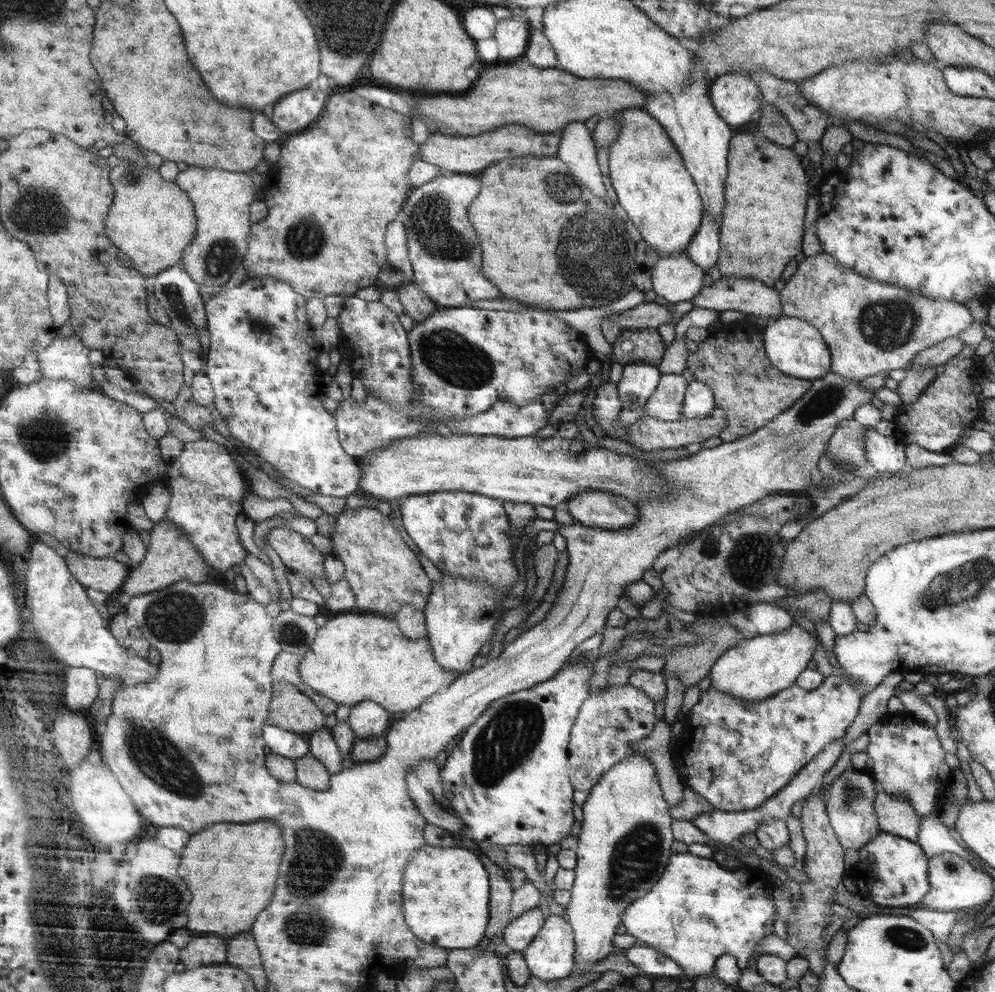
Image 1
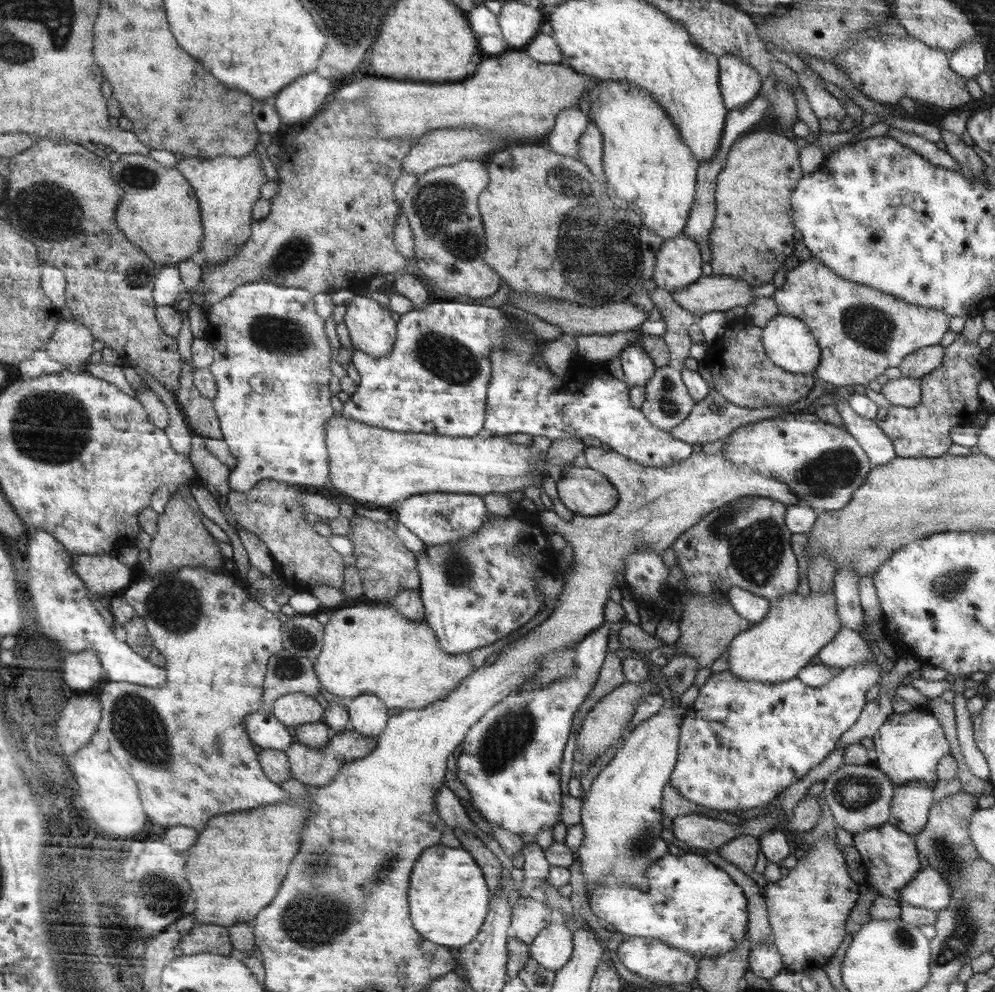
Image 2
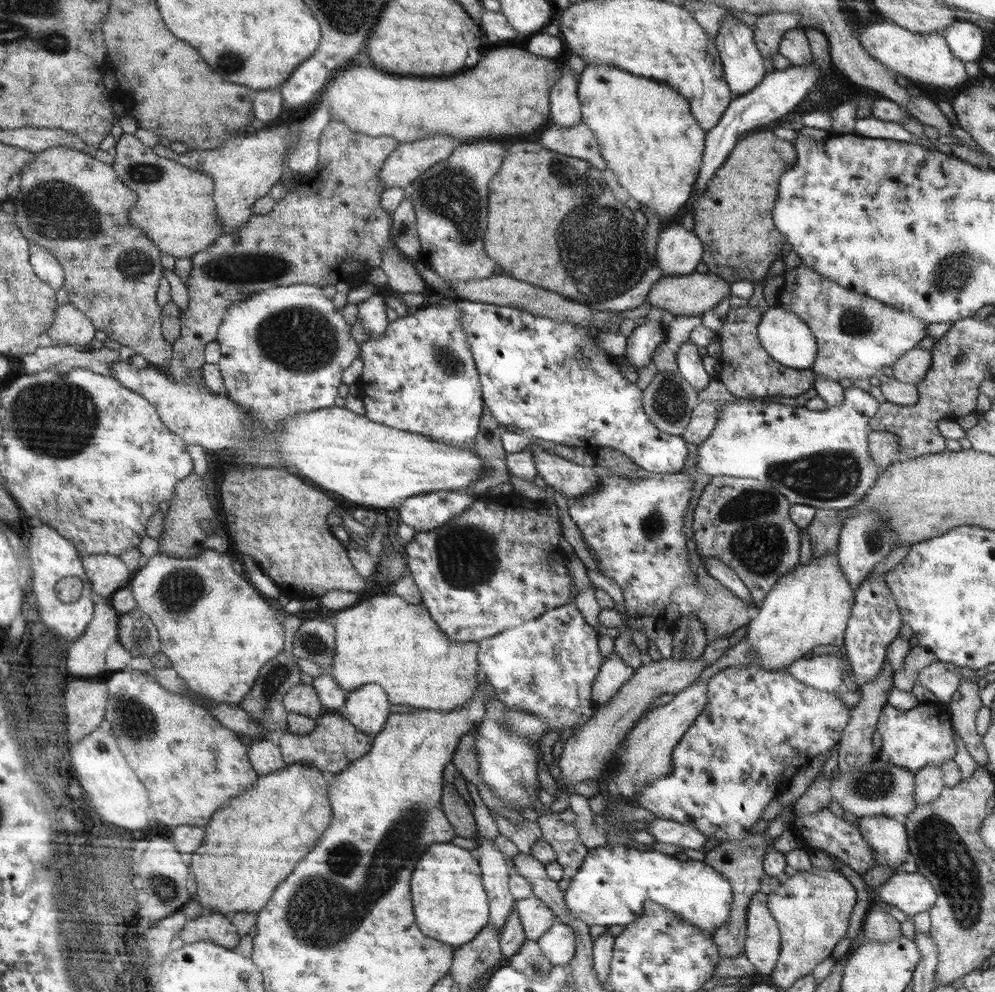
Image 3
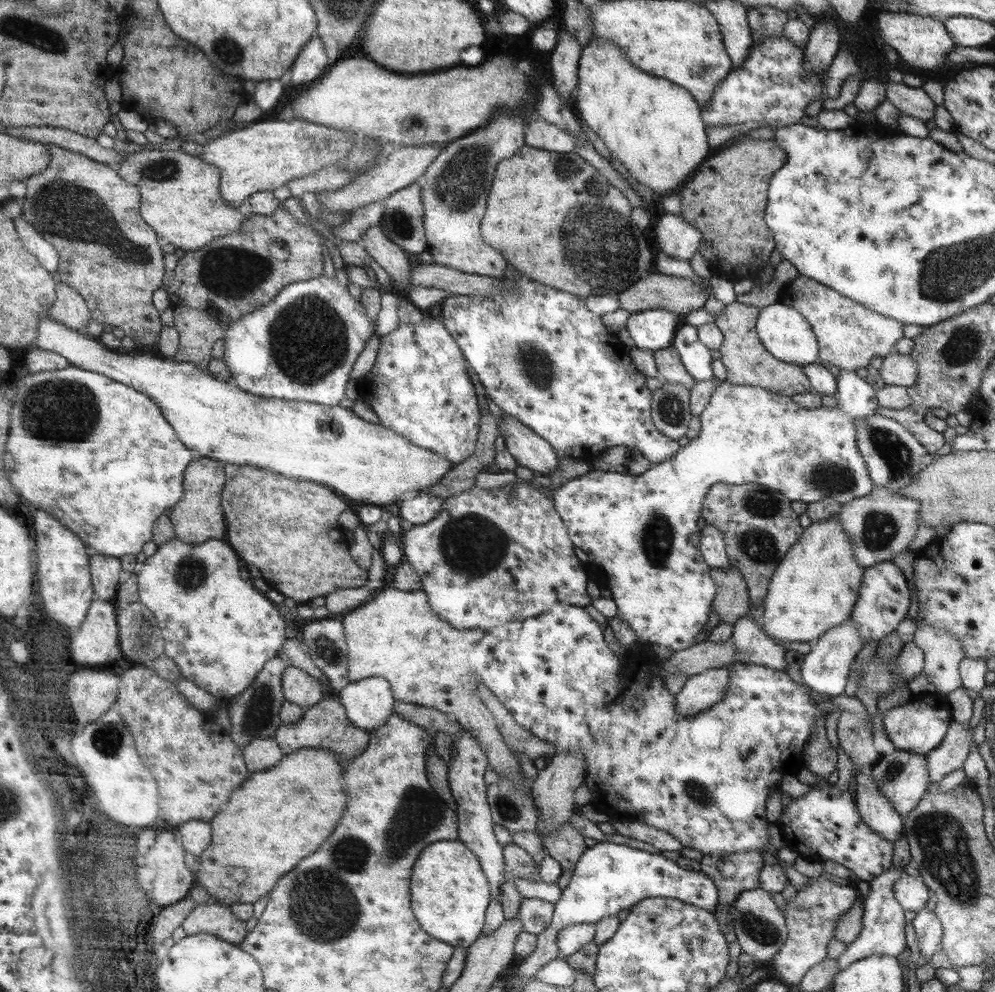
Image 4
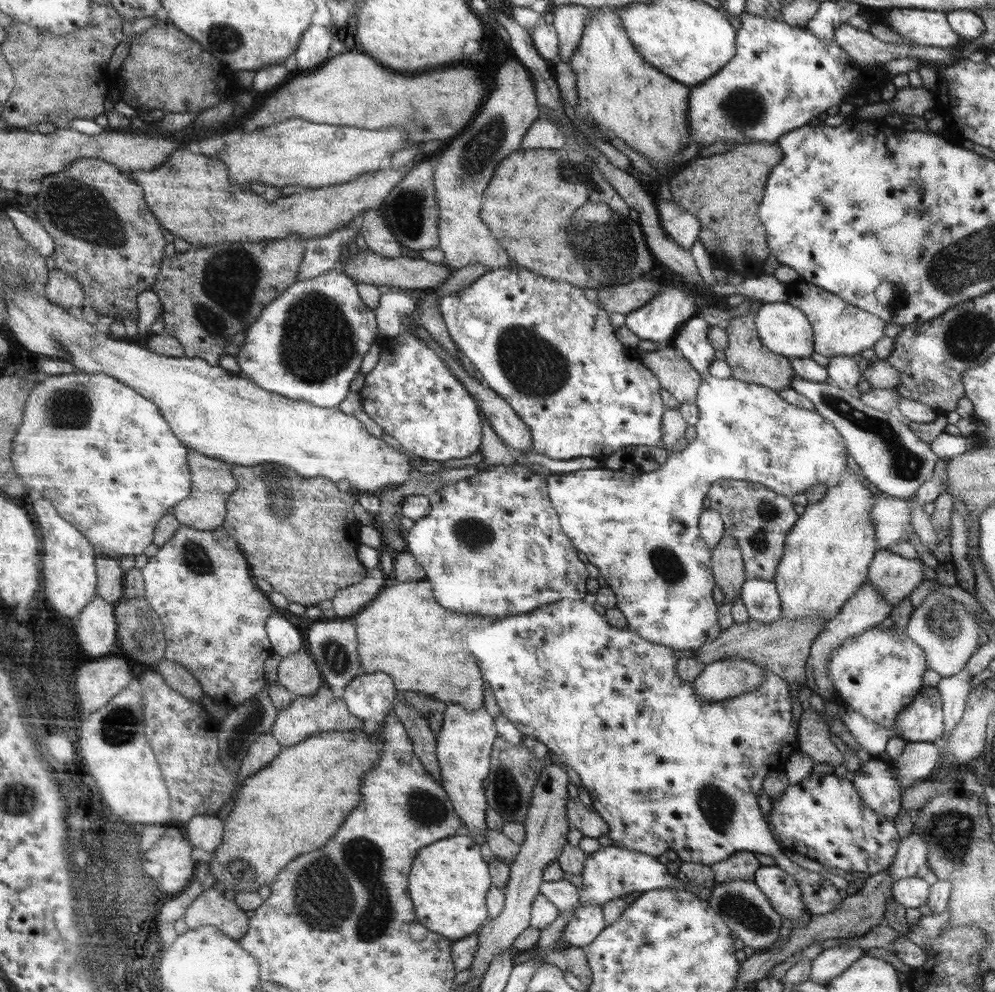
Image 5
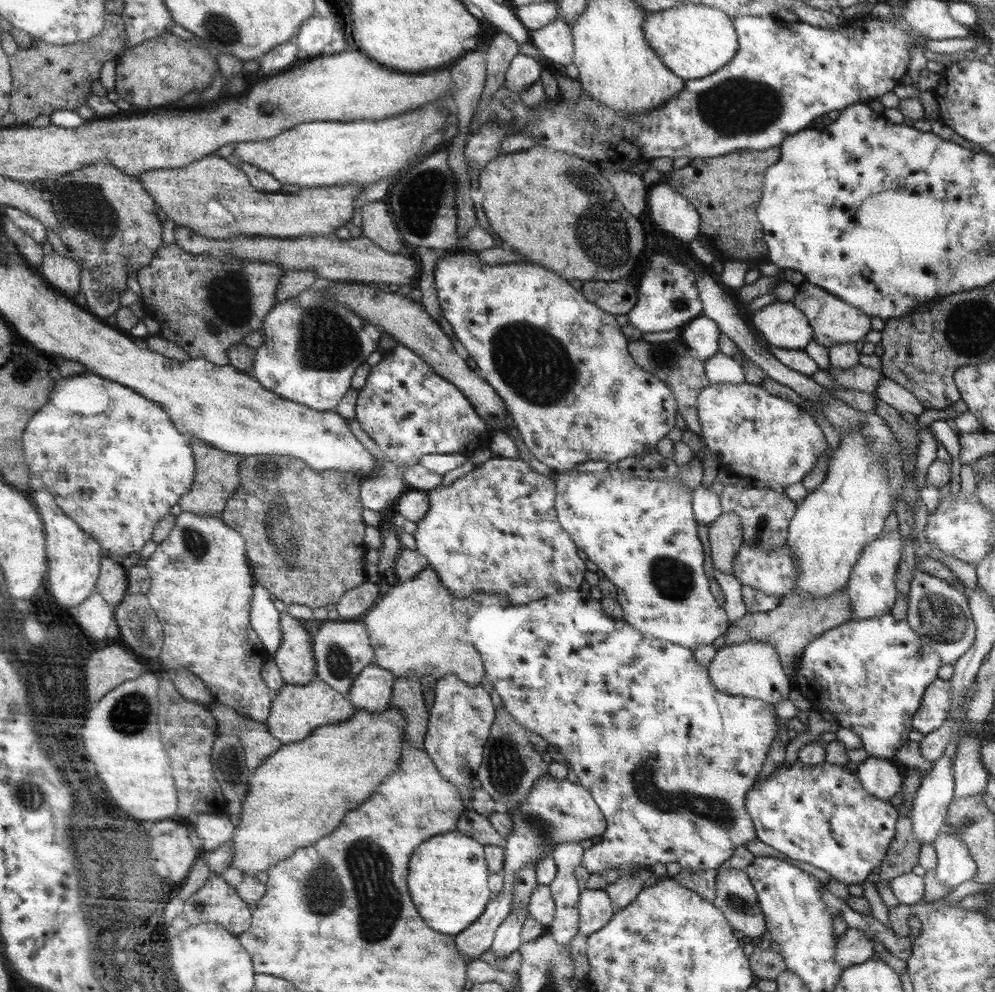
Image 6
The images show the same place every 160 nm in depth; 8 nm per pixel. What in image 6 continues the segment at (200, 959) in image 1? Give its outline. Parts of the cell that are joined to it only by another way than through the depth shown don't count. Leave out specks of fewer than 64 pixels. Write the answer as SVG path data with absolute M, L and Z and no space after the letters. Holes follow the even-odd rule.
M212 873L210 878L206 878L202 888L185 900L183 916L192 926L202 923L216 923L235 935L246 932L253 922L253 913L251 913L250 906L245 899L237 894L236 888L230 886L222 875L216 873Z

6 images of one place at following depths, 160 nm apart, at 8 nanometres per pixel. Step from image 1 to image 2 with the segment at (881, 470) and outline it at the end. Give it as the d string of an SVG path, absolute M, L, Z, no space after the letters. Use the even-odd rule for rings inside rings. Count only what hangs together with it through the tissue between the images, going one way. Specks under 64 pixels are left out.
M830 392L828 396L833 396L844 427L860 443L874 466L894 460L896 457L894 445L890 442L890 437L876 425L874 419L862 418L855 414L837 392Z

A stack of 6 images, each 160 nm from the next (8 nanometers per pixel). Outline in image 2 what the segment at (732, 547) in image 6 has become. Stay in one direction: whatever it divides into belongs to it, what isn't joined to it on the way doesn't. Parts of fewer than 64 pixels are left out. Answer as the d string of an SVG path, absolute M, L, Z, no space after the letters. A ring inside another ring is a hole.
M687 593L682 603L679 621L681 635L674 646L674 653L693 656L698 669L710 667L717 658L727 652L730 642L737 634L752 628L752 624L736 612L727 596L715 594L714 599L711 599L702 593Z

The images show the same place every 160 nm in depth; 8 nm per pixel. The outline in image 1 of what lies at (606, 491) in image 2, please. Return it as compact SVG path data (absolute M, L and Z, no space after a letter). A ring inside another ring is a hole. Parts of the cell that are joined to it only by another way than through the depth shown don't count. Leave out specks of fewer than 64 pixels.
M584 492L569 498L563 507L583 525L604 530L623 529L639 519L635 503L612 492Z

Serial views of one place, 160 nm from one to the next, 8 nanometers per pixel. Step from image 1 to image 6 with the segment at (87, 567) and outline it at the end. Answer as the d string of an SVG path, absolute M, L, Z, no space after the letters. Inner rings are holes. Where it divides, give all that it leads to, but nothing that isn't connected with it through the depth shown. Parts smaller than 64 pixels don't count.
M107 556L101 561L101 578L99 578L97 592L103 599L115 607L120 605L126 594L126 570L118 564L115 558Z

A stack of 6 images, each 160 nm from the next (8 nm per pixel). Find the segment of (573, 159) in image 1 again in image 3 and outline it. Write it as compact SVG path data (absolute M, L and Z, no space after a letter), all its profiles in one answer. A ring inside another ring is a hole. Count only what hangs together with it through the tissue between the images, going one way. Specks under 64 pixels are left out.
M568 61L561 68L561 77L549 92L549 106L552 108L551 121L558 126L571 127L581 121L581 99L578 95L580 80L568 66Z

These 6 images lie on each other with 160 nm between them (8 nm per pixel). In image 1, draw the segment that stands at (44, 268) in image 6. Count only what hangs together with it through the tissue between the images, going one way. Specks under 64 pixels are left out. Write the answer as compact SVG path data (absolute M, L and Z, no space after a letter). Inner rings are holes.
M58 334L45 349L38 350L40 378L48 380L68 380L79 387L94 386L92 380L92 364L88 360L90 348L82 342L78 335L64 336Z

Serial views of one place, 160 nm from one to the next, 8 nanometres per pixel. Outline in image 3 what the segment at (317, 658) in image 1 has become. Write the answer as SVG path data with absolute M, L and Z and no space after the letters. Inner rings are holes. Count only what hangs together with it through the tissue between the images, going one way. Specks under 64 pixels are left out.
M383 593L381 595L372 596L372 598L366 600L366 602L362 601L360 604L346 608L342 610L342 612L336 611L330 621L337 631L337 636L335 637L337 646L335 647L335 660L333 661L333 664L331 664L331 668L326 670L326 673L332 675L334 680L338 682L344 690L358 690L361 686L378 683L385 688L393 704L405 704L419 709L444 712L452 712L453 710L463 708L463 706L469 704L475 697L477 686L479 686L477 674L481 668L480 660L477 658L477 654L480 652L480 643L454 642L445 631L438 626L438 623L432 618L432 615L429 613L424 602L411 603L396 593Z

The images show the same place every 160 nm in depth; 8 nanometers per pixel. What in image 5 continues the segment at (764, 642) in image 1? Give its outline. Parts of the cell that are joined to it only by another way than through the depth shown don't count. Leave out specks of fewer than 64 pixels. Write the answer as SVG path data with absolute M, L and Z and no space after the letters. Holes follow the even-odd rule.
M850 469L836 488L828 489L824 498L805 506L803 515L787 534L773 580L781 600L782 618L830 620L866 581L867 570L877 551L871 519L874 504L876 495Z

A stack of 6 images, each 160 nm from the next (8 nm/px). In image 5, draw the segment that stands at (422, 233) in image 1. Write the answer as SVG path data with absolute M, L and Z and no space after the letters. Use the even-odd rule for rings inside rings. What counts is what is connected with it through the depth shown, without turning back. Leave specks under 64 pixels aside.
M506 53L492 80L492 88L472 122L459 136L448 141L448 146L444 146L434 162L435 190L439 200L439 249L445 254L444 264L452 270L474 263L486 265L490 271L510 266L506 250L478 216L482 190L486 190L498 162L510 152L521 150L530 125L542 117L535 80L518 58Z

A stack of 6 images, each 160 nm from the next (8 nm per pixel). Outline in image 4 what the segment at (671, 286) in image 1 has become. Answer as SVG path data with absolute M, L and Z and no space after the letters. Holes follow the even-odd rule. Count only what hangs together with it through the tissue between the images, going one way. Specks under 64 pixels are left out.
M669 212L655 216L653 230L660 250L668 256L685 261L690 261L700 249L704 236L697 226L682 218L682 215Z

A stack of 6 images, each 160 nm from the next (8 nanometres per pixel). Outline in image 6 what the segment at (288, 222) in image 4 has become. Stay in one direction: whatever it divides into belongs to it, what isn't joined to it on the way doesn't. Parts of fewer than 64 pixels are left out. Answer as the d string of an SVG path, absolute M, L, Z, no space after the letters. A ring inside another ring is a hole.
M166 241L154 253L152 262L136 273L141 303L147 314L159 323L159 336L180 346L191 359L204 358L217 366L229 365L229 350L241 343L247 334L262 328L263 321L278 303L277 286L284 275L273 262L248 260L231 252L190 254L178 243Z

